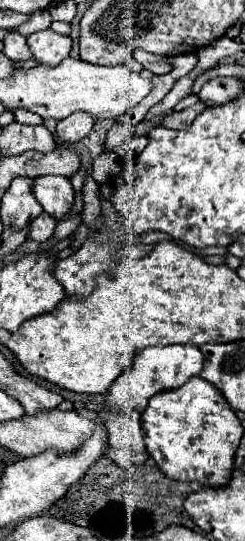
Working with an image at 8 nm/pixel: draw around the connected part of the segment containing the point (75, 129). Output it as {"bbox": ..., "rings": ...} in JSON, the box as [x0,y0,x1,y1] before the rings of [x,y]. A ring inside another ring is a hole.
{"bbox":[56,112,94,144],"rings":[[[76,112],[76,114],[70,114],[68,118],[58,122],[56,136],[60,138],[62,144],[76,144],[90,134],[92,126],[94,126],[94,122],[92,122],[90,114]]]}

